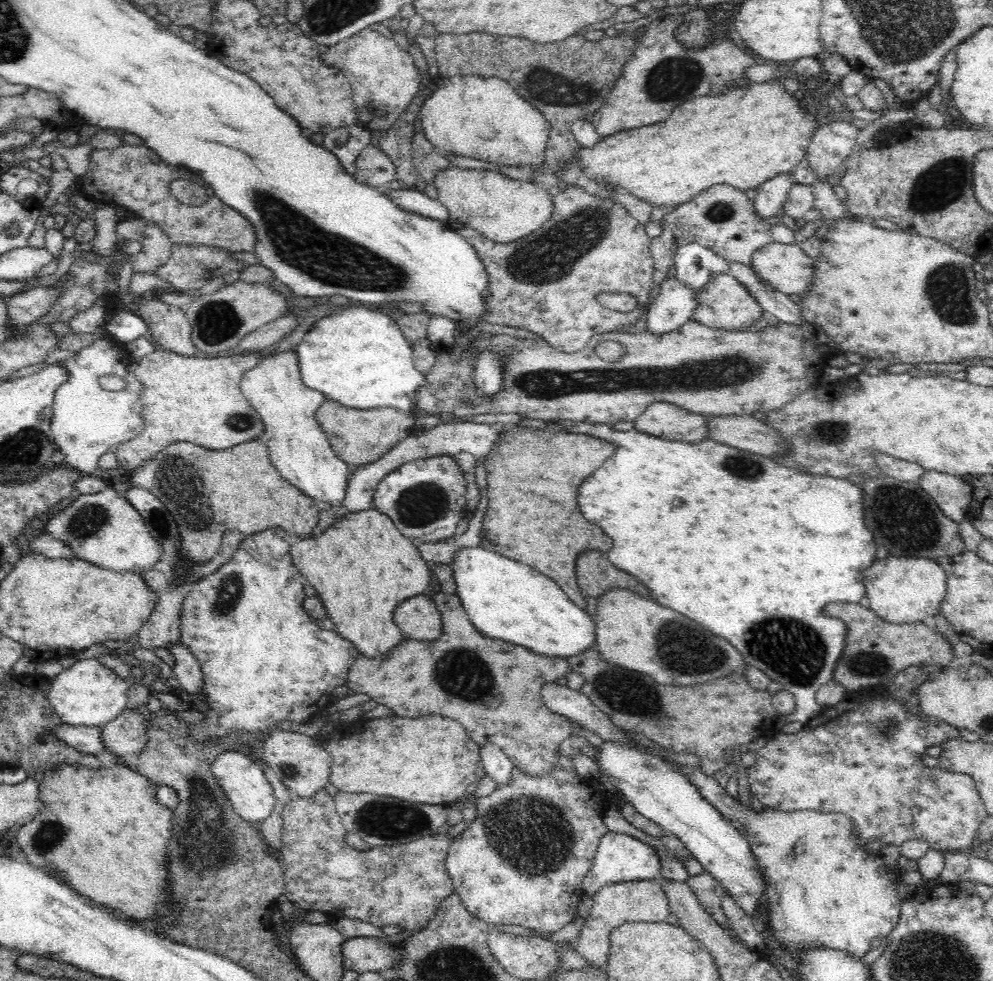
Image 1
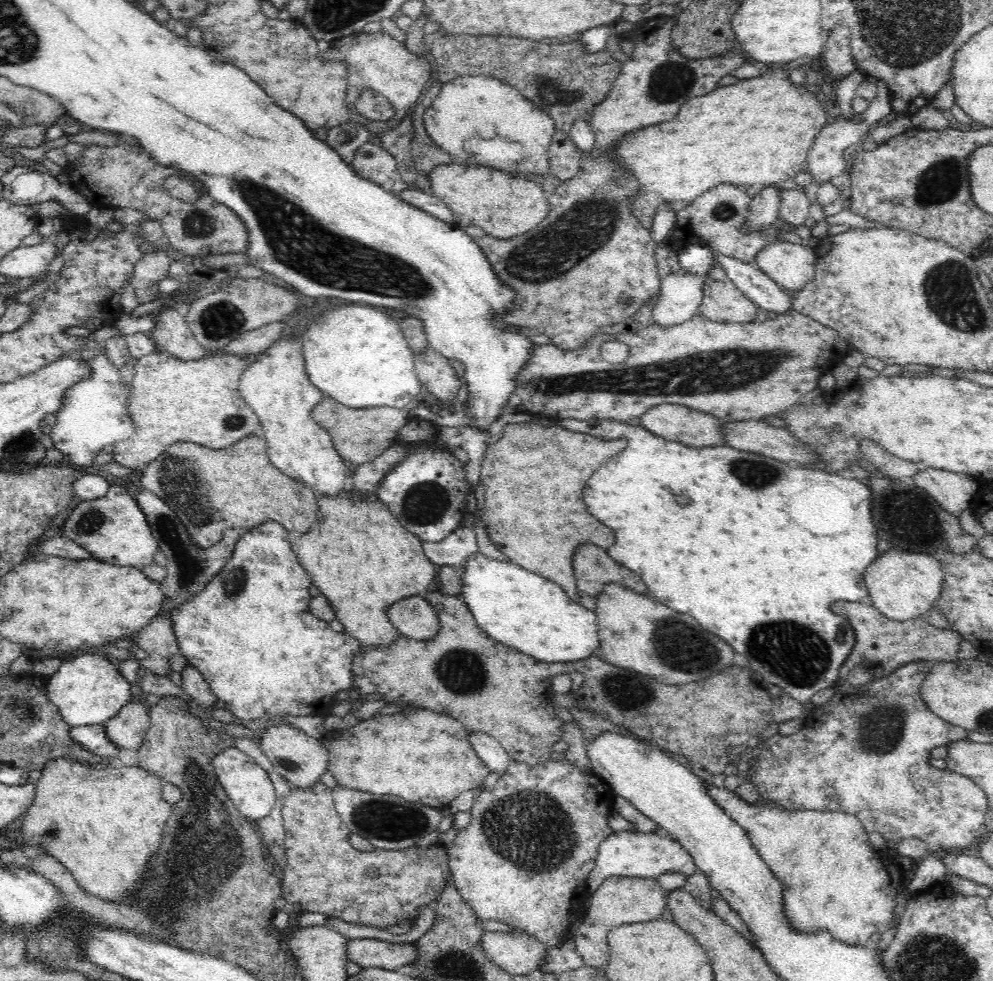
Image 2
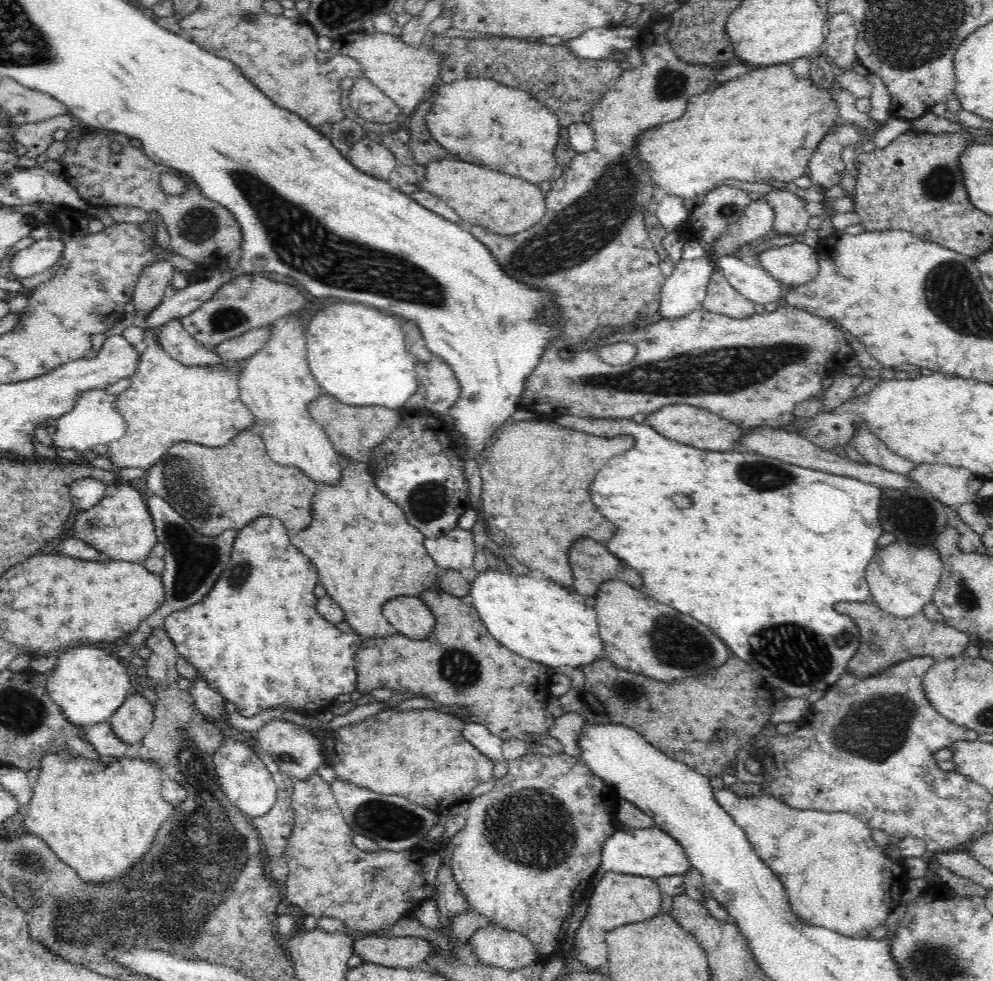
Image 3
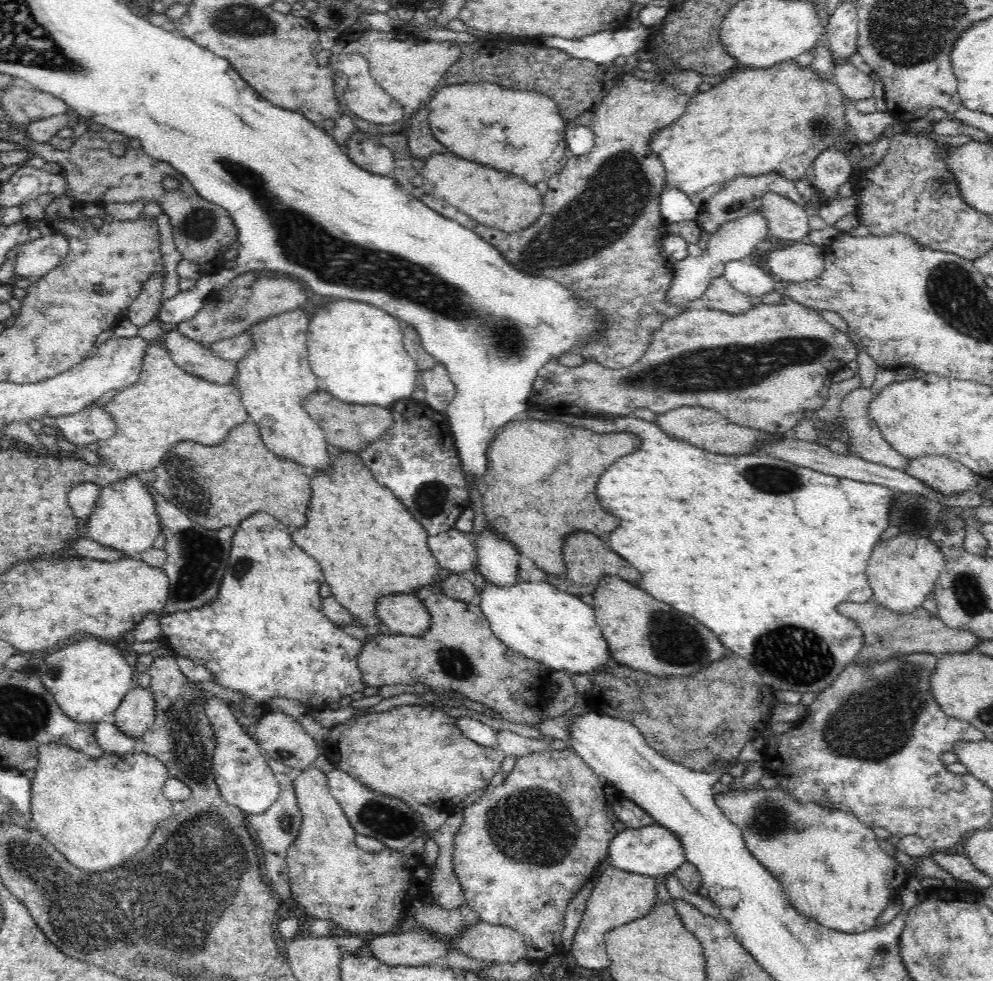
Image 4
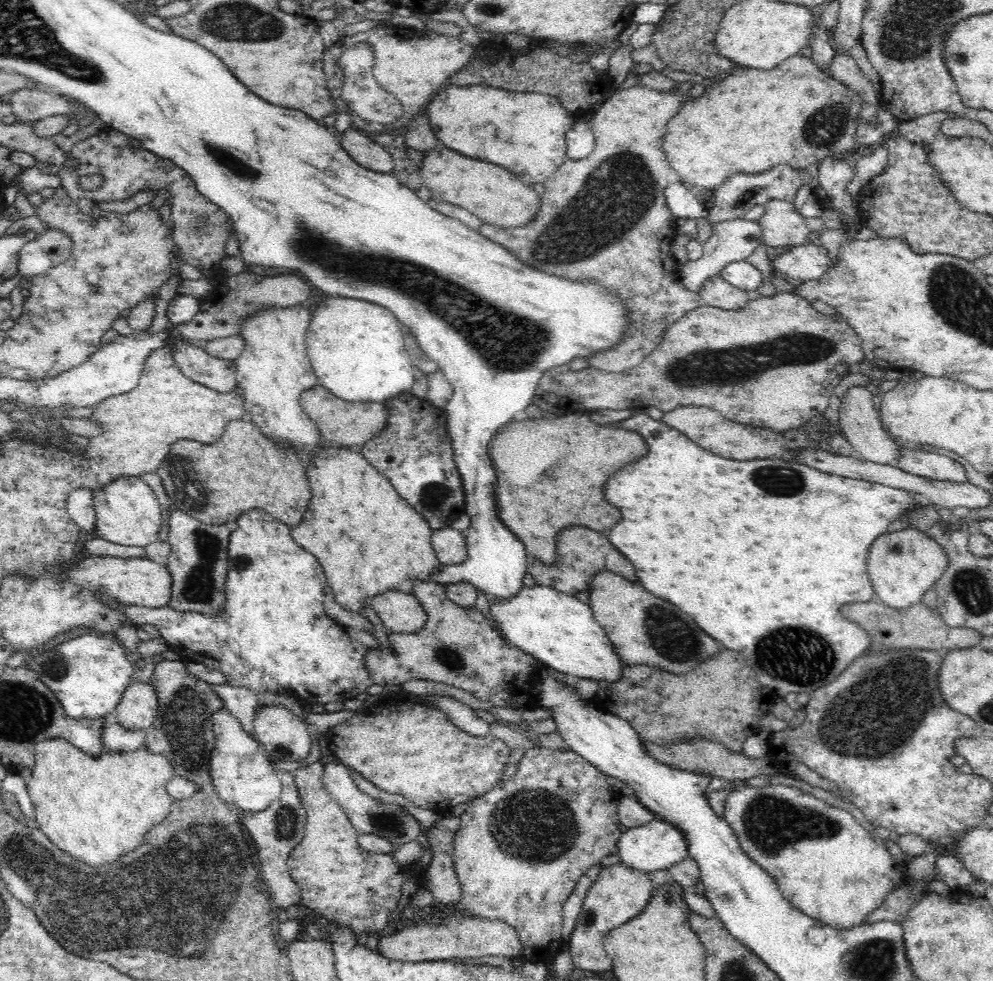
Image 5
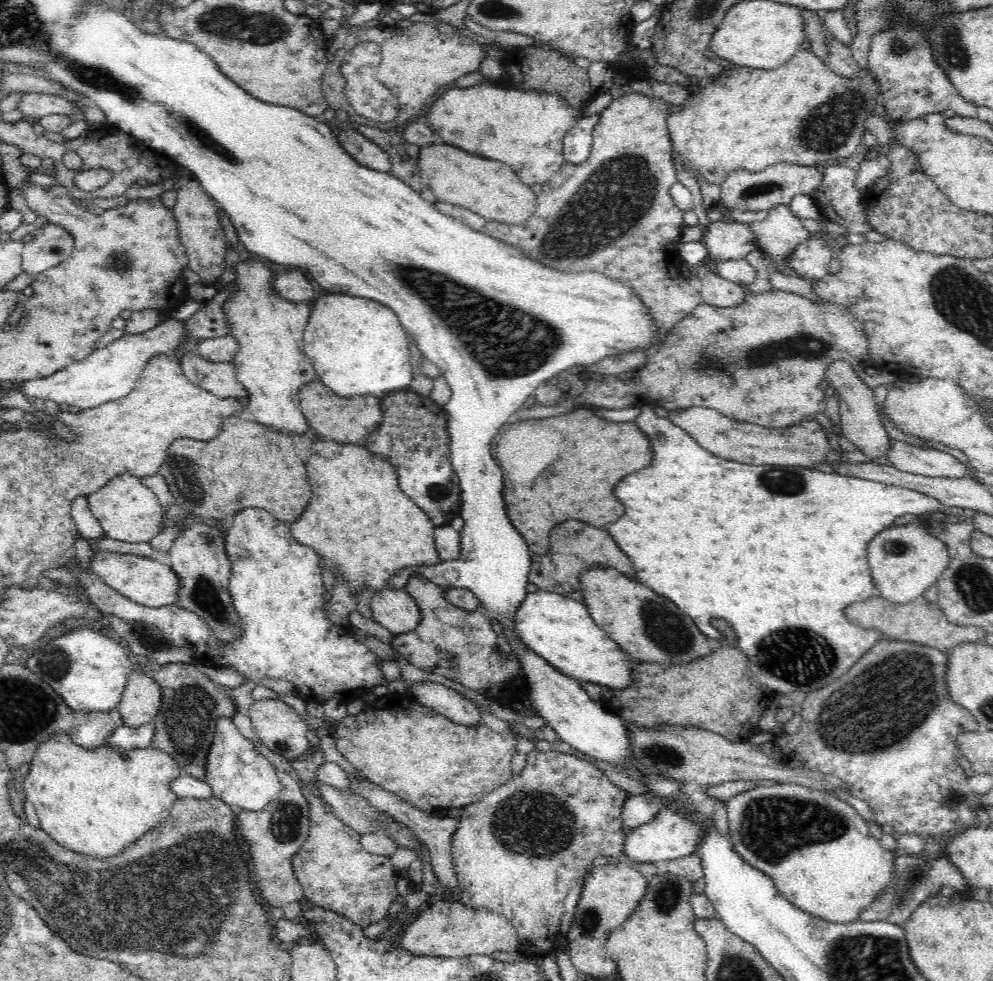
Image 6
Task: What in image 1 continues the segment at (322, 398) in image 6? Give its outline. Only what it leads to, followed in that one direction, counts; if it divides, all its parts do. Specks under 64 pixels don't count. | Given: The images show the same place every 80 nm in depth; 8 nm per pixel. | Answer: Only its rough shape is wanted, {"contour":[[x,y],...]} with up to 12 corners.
{"contour":[[328,399],[316,419],[336,456],[360,467],[410,437],[417,417]]}

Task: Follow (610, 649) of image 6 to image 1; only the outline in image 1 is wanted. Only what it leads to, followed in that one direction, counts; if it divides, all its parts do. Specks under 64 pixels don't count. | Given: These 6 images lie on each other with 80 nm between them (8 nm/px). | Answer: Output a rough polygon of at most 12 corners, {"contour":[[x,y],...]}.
{"contour":[[480,545],[450,565],[487,637],[568,658],[593,617],[556,582]]}

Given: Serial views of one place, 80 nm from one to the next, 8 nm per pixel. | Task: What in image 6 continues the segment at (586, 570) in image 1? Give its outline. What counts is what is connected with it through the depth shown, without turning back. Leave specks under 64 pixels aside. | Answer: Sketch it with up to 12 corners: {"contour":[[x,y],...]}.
{"contour":[[587,522],[555,526],[533,554],[529,582],[566,595],[592,566],[634,578],[610,534]]}

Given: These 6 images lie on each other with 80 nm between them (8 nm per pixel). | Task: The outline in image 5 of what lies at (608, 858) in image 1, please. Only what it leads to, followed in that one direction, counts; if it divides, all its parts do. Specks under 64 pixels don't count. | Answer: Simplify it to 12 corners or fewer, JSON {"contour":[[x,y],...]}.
{"contour":[[660,818],[629,828],[620,863],[646,874],[689,857],[684,833]]}

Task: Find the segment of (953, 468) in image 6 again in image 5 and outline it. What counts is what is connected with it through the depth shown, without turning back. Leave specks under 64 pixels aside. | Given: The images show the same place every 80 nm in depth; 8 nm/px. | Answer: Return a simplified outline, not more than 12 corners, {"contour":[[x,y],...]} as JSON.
{"contour":[[900,450],[895,466],[930,480],[968,482],[965,466],[948,456]]}

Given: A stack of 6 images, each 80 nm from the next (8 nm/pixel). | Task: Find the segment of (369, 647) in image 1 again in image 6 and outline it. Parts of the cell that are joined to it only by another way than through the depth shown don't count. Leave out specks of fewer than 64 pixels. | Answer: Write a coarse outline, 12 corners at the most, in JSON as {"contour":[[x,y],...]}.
{"contour":[[315,437],[291,535],[336,578],[362,588],[441,560],[430,517],[361,443]]}

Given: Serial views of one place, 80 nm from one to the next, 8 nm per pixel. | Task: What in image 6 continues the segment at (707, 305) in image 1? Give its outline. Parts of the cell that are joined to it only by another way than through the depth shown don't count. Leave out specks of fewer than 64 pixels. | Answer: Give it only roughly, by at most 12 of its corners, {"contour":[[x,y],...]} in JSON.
{"contour":[[712,272],[701,276],[700,297],[718,308],[745,300],[742,285]]}

